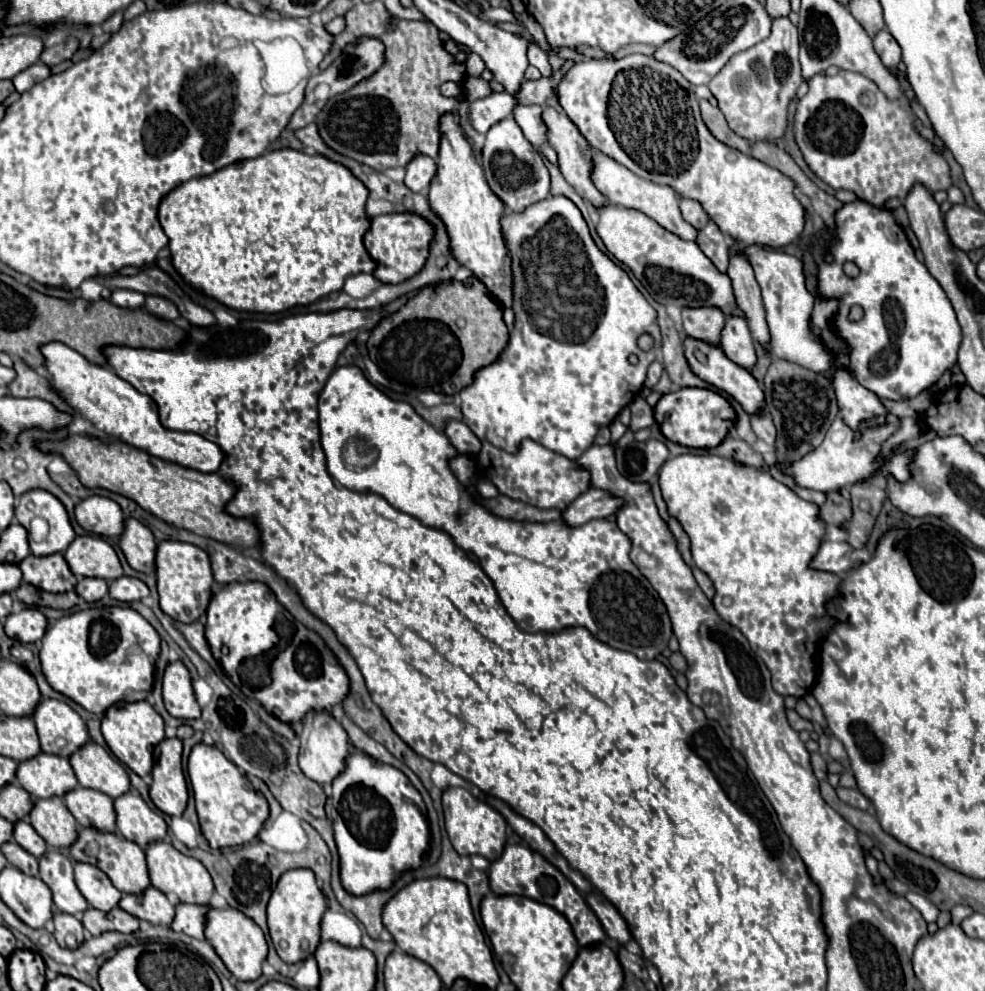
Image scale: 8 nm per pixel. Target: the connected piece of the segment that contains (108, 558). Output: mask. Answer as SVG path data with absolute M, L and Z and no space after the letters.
M75 537L65 551L65 559L77 577L103 577L111 581L123 575L117 553L101 537Z

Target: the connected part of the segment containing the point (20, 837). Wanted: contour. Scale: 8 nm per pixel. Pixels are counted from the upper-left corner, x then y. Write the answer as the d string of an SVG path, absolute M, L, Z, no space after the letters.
M17 821L15 829L13 829L13 839L31 855L41 857L45 853L45 841L41 835L37 835L37 831L27 823L27 821Z

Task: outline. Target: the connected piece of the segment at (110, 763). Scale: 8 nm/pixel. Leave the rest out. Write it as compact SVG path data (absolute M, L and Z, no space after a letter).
M87 741L71 757L69 763L81 787L97 789L111 799L131 789L129 777L121 763L117 763L101 745Z

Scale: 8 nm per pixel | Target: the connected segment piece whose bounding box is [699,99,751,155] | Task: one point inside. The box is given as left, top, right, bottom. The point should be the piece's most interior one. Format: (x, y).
(713, 118)

